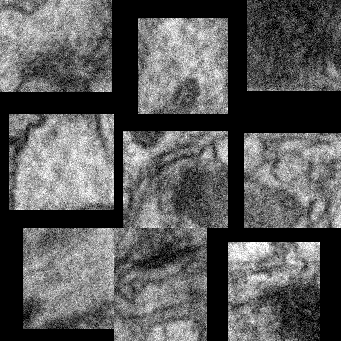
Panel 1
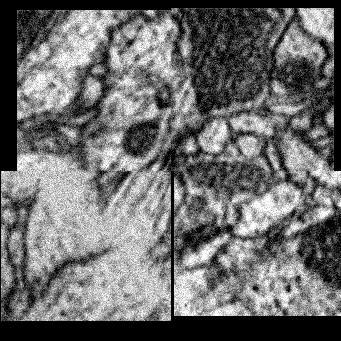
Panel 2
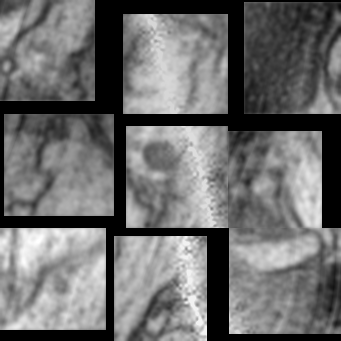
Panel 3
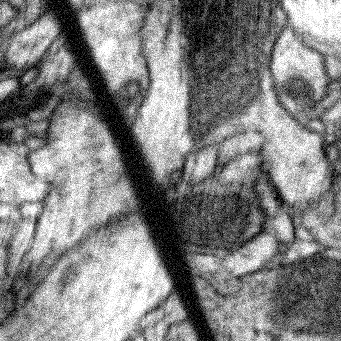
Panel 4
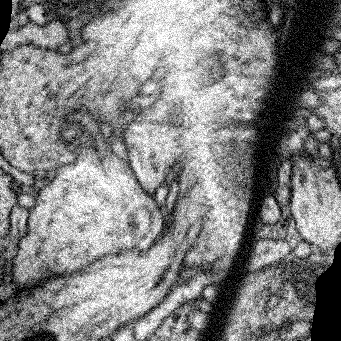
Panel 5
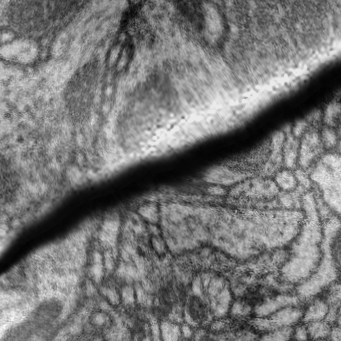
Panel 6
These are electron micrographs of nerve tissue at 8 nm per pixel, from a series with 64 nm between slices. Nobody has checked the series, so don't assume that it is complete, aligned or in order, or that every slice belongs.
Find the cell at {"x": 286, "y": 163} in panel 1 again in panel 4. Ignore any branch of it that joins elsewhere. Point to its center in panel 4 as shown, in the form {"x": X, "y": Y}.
{"x": 245, "y": 168}

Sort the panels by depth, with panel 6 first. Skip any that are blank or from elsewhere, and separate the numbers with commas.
6, 5, 1, 2, 3, 4

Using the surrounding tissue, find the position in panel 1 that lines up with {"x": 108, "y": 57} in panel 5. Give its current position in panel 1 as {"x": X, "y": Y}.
{"x": 68, "y": 16}

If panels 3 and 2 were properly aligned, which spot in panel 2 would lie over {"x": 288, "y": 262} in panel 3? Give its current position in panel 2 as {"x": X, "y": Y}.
{"x": 268, "y": 224}

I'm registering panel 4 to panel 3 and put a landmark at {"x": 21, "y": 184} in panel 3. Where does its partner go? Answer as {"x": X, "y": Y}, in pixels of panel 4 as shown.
{"x": 23, "y": 186}

